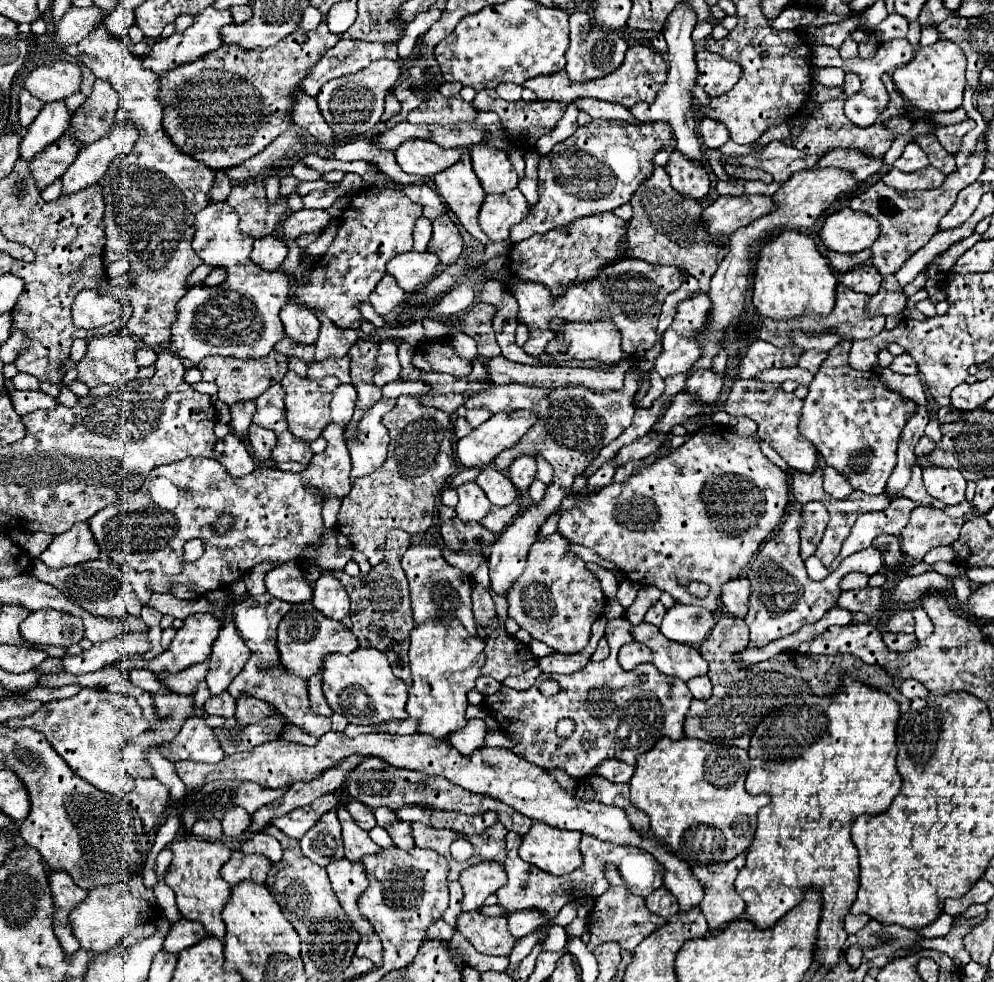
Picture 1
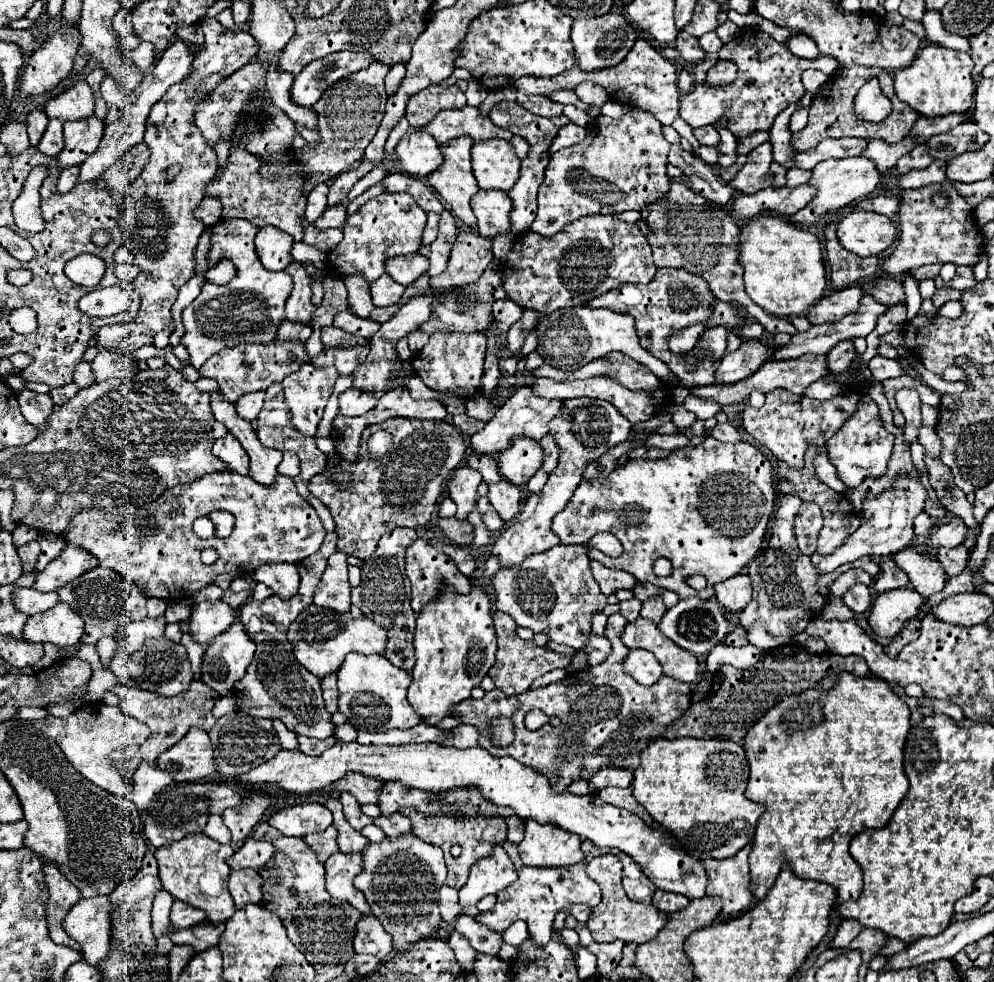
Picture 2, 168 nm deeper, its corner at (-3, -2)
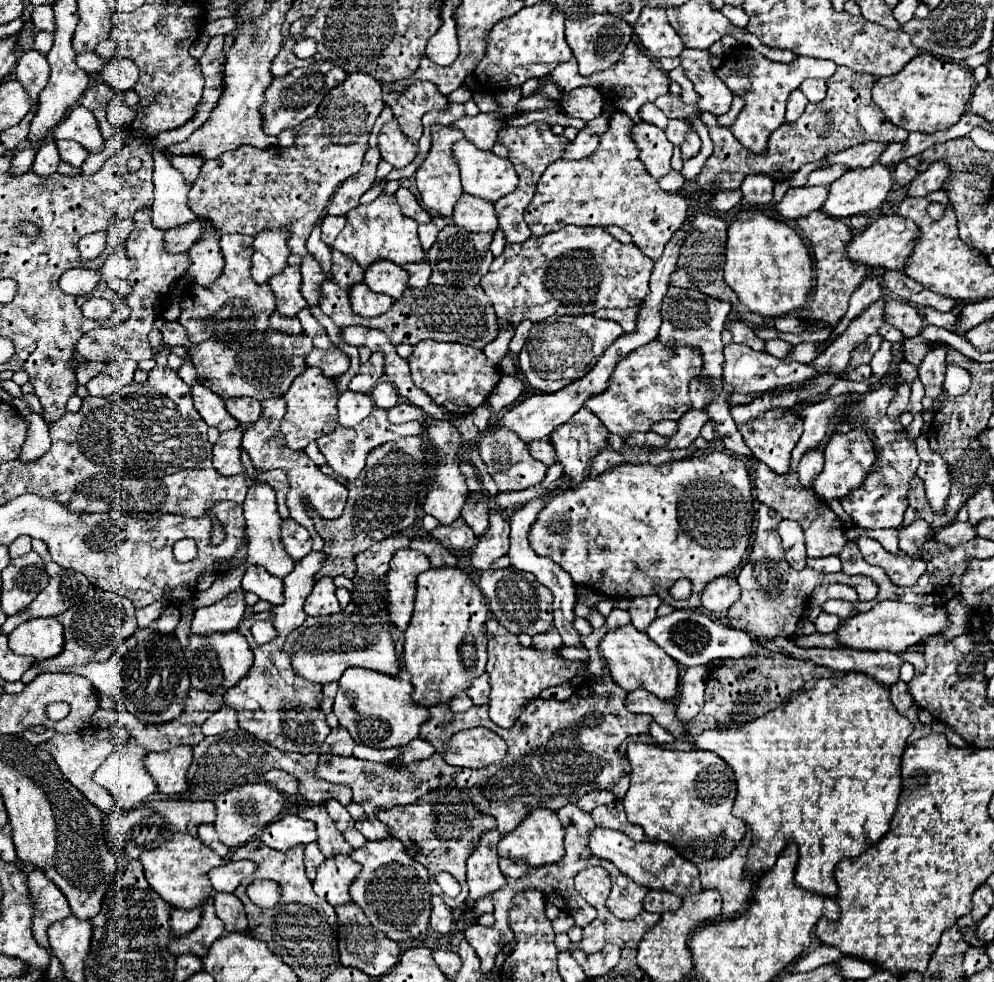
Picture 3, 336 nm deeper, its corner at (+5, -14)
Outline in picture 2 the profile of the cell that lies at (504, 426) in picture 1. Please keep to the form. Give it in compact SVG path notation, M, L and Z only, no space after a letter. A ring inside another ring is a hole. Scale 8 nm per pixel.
M527 386L517 388L517 392L485 424L485 428L481 432L477 432L475 436L471 436L471 448L473 448L473 452L475 454L483 454L483 456L499 454L505 448L509 448L515 438L531 438L531 440L537 440L539 442L547 434L547 424L557 414L559 406L563 406L563 402L539 398L539 396L531 394L531 390L527 390Z

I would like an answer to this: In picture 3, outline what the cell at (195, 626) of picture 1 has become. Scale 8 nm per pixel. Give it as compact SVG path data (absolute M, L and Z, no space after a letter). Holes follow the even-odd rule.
M239 588L211 606L197 608L191 622L191 632L207 636L213 632L237 630L239 622L245 616L245 610L247 610L245 592Z

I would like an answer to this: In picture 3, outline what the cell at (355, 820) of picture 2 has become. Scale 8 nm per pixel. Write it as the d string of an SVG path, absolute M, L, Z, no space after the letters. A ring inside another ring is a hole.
M335 798L327 800L327 802L325 802L325 808L327 808L327 812L329 812L331 820L335 822L337 830L347 830L347 828L353 828L355 820L349 816L349 812L345 810L345 806L341 806Z

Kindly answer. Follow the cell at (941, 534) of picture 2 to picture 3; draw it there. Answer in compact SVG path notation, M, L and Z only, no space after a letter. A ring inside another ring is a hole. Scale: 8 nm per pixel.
M955 520L953 524L949 524L949 526L935 532L935 540L943 542L947 546L957 546L957 544L969 542L975 536L977 536L975 526L971 522L959 522L959 520Z

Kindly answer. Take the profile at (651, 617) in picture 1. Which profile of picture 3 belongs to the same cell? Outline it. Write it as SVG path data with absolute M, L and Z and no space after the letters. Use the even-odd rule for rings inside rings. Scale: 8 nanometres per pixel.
M639 596L629 604L629 614L633 618L633 626L637 630L645 630L655 620L655 610L661 606L657 596Z

